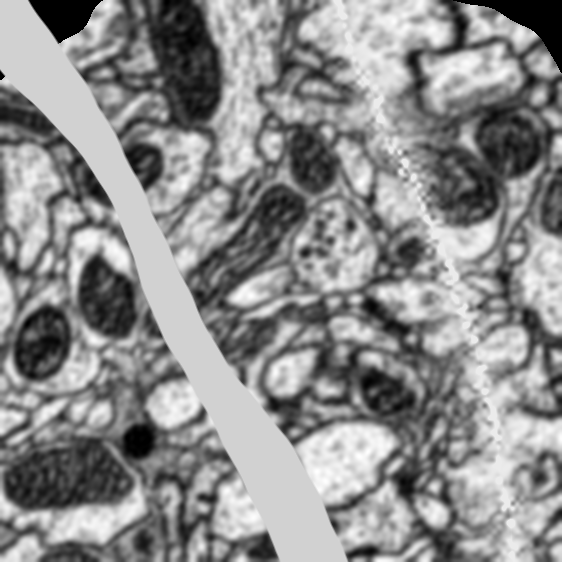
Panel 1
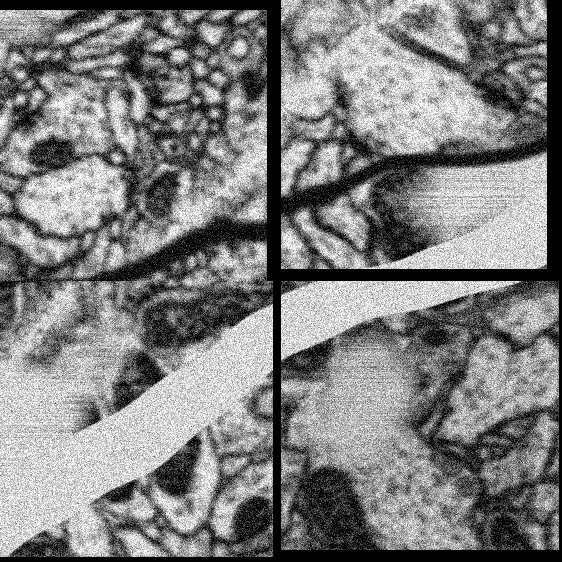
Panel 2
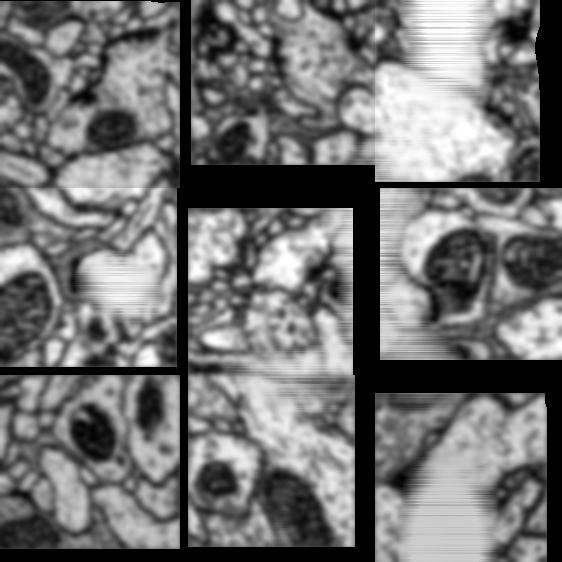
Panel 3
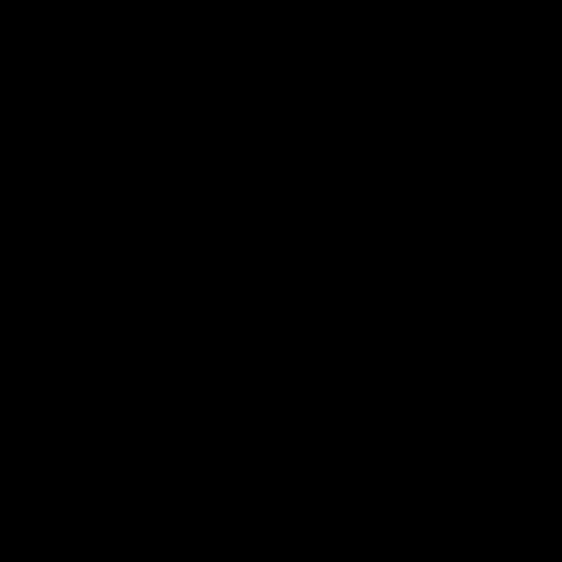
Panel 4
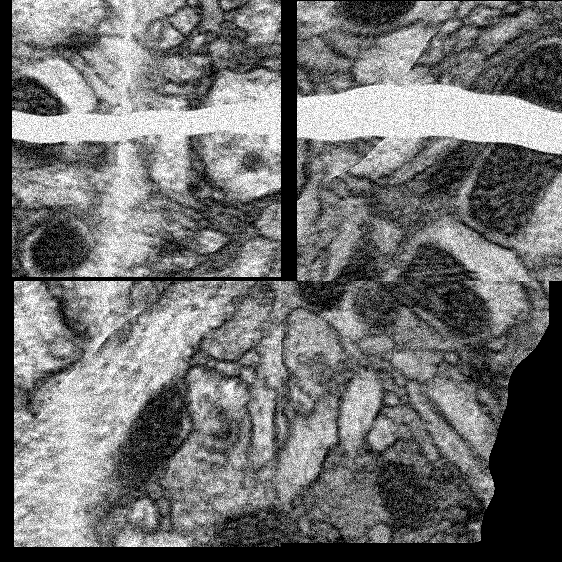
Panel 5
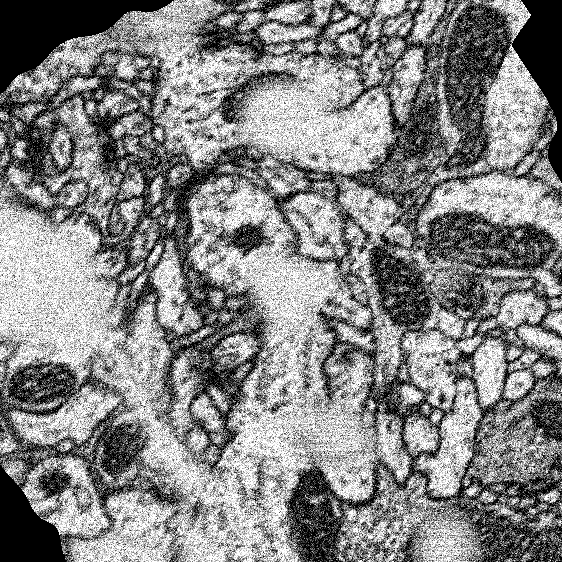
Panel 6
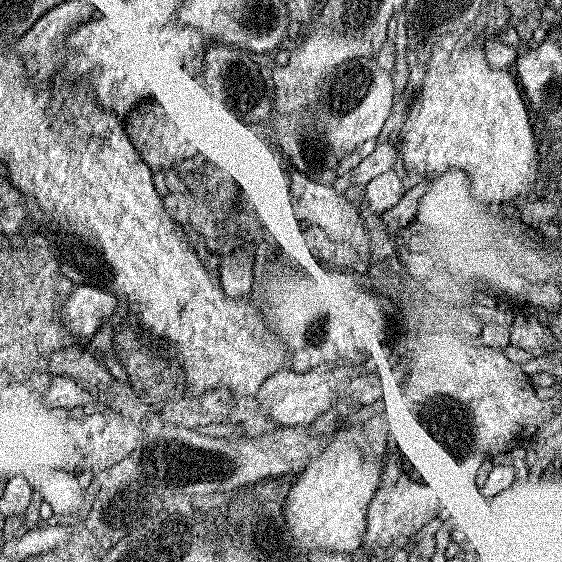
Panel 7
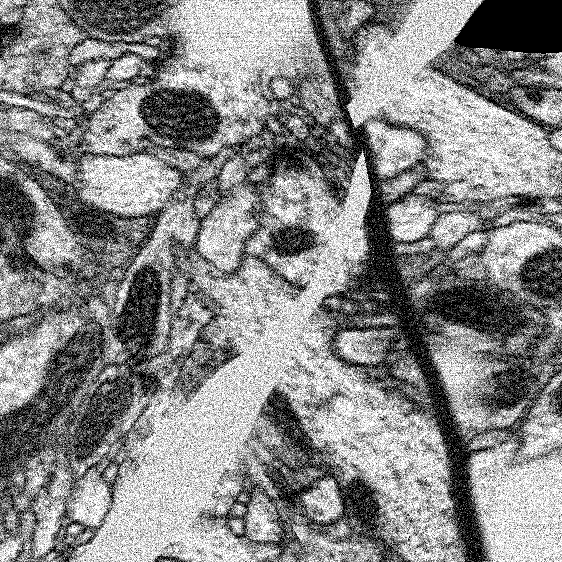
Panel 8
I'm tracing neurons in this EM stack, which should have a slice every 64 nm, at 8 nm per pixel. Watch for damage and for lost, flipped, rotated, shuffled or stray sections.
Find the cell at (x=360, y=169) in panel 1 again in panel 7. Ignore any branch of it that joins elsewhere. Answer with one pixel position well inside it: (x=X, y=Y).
(x=333, y=213)

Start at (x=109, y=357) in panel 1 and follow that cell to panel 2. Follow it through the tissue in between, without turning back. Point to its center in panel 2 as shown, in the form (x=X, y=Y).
(x=107, y=316)

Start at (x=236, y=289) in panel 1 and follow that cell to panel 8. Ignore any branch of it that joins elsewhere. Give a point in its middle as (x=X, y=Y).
(x=364, y=346)

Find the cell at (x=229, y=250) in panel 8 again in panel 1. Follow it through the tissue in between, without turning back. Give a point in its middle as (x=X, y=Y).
(x=171, y=401)

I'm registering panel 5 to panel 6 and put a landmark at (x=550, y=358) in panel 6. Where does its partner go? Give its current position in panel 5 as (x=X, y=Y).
(x=422, y=428)

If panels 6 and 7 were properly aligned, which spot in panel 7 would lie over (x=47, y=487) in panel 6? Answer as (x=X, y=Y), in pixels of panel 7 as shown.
(x=264, y=10)

